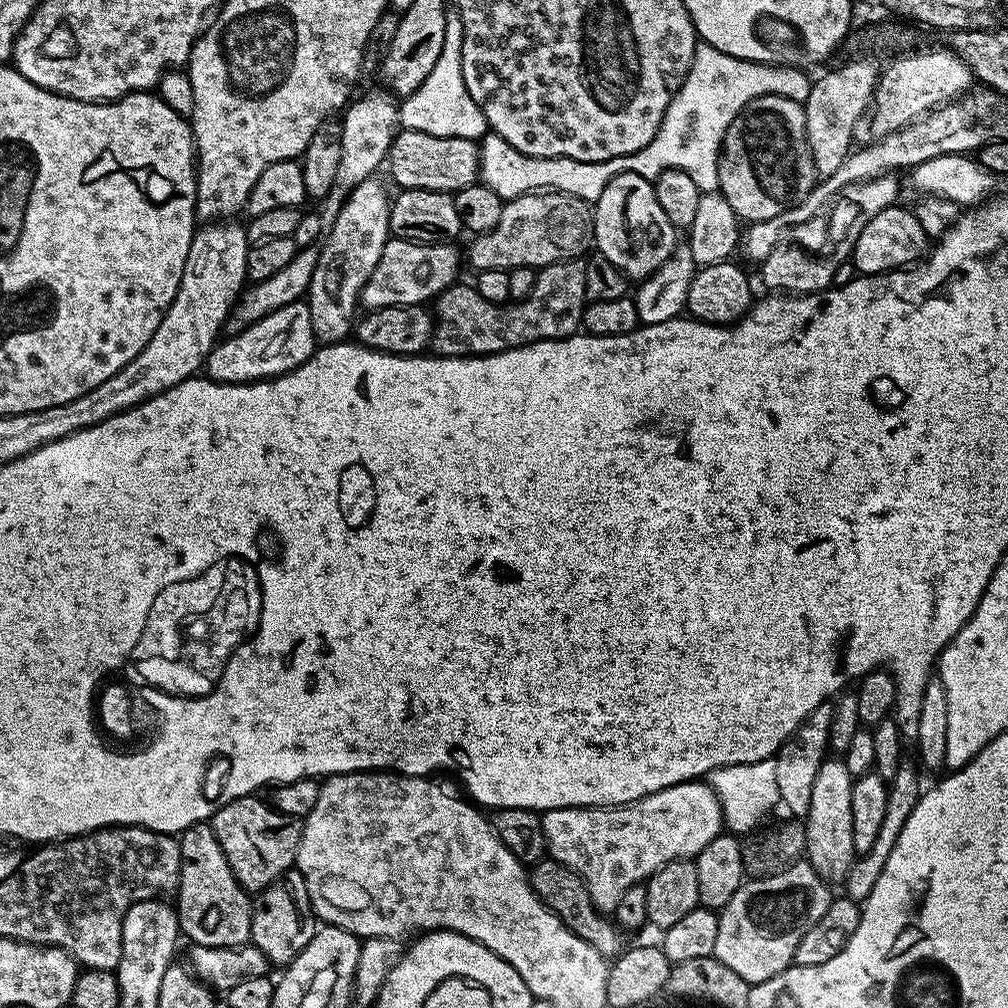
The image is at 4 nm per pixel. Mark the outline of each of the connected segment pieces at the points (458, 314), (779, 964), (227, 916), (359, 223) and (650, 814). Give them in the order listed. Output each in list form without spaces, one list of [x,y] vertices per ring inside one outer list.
[[[580,258],[554,262],[536,272],[536,284],[524,299],[506,304],[486,302],[471,283],[450,285],[434,301],[431,351],[437,356],[492,356],[539,340],[577,335],[584,319],[587,269]]]
[[[801,858],[772,876],[743,881],[733,897],[720,909],[718,938],[712,955],[722,966],[730,966],[750,986],[761,984],[793,967],[794,950],[802,934],[826,914],[834,899],[829,881],[819,876],[807,859]]]
[[[211,823],[195,824],[179,833],[182,866],[180,887],[174,893],[176,917],[180,919],[180,930],[192,939],[193,945],[215,948],[237,948],[252,938],[253,897],[234,878],[230,862],[218,844]]]
[[[373,178],[354,188],[344,201],[334,226],[327,231],[321,245],[318,266],[315,267],[311,286],[306,293],[306,303],[314,334],[323,345],[343,343],[351,335],[362,286],[374,272],[390,238],[390,196],[387,196],[385,188],[378,181],[379,179]]]
[[[690,780],[686,784],[675,784],[666,790],[658,790],[654,794],[644,796],[640,800],[636,800],[633,804],[623,804],[617,808],[549,808],[547,812],[540,817],[542,822],[542,830],[546,838],[546,852],[553,860],[558,860],[566,865],[570,870],[574,870],[584,879],[584,884],[588,888],[590,898],[594,902],[594,906],[605,914],[615,913],[618,906],[618,898],[622,898],[622,894],[626,894],[626,890],[630,890],[630,886],[635,884],[644,884],[658,870],[662,870],[662,866],[666,866],[666,862],[674,862],[675,860],[692,860],[700,851],[712,842],[716,836],[722,832],[724,828],[724,815],[720,809],[718,798],[714,794],[711,783],[701,782],[700,780]]]

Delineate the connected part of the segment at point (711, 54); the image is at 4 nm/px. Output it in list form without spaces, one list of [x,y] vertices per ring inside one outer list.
[[[452,10],[448,13],[446,22],[446,39],[442,41],[442,54],[438,54],[438,62],[434,62],[434,70],[426,74],[426,82],[414,90],[414,94],[403,97],[400,109],[400,124],[407,130],[418,130],[426,134],[434,134],[438,138],[466,138],[475,140],[480,146],[480,175],[479,179],[494,194],[501,196],[504,201],[510,201],[528,192],[551,190],[564,192],[568,196],[576,196],[579,200],[595,202],[606,190],[606,186],[618,174],[633,172],[642,178],[655,181],[656,177],[668,168],[674,170],[686,170],[690,178],[694,178],[694,186],[700,188],[701,193],[715,192],[720,187],[718,182],[718,162],[720,161],[720,144],[724,141],[726,130],[730,122],[750,102],[754,102],[763,96],[785,96],[791,100],[805,101],[810,94],[813,81],[804,72],[796,68],[779,68],[776,62],[760,64],[757,60],[743,60],[742,58],[730,58],[730,54],[722,54],[722,50],[714,50],[714,46],[703,42],[697,43],[694,50],[694,62],[670,106],[664,111],[662,122],[658,126],[658,134],[654,134],[652,141],[642,150],[638,150],[633,156],[619,156],[613,160],[603,160],[601,164],[587,164],[578,162],[574,158],[534,158],[514,150],[510,142],[506,142],[501,136],[489,134],[490,129],[478,102],[470,98],[470,90],[466,90],[466,82],[462,78],[462,18],[460,13]]]

